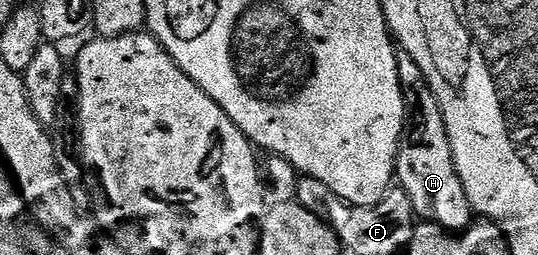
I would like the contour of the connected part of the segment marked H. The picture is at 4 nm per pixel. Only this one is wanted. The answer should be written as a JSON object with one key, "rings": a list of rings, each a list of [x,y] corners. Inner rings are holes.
{"rings":[[[398,52],[396,74],[400,74],[400,90],[406,107],[406,124],[402,127],[402,141],[398,143],[398,157],[394,163],[397,187],[408,194],[419,221],[438,224],[455,234],[465,232],[476,213],[468,202],[468,194],[464,194],[460,174],[456,174],[442,107],[424,78],[424,70],[416,66],[412,54]]]}

